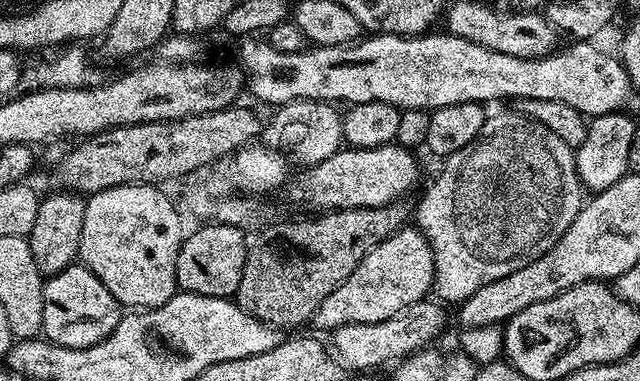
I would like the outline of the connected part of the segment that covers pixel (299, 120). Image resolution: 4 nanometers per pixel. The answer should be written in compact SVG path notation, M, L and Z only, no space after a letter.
M291 101L279 106L272 118L267 118L262 129L262 144L265 149L271 149L277 155L283 155L293 162L301 161L301 166L307 167L316 165L322 159L330 159L345 144L344 140L344 119L339 109L330 101Z

